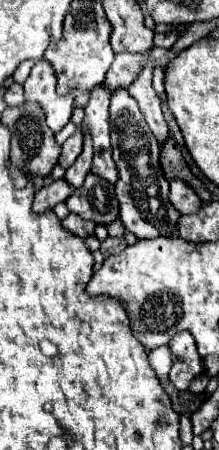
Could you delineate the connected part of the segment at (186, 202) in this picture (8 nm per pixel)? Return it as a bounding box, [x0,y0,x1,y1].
[169,181,203,215]

